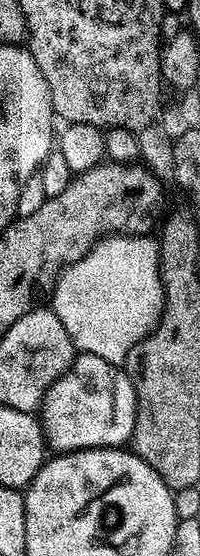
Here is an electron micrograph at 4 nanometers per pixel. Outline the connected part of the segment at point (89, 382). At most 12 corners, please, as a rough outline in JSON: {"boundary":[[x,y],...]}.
{"boundary":[[80,353],[37,411],[55,452],[119,448],[126,369]]}

